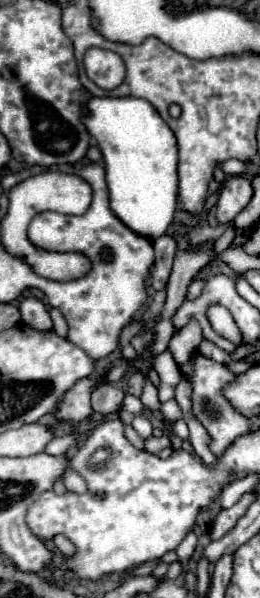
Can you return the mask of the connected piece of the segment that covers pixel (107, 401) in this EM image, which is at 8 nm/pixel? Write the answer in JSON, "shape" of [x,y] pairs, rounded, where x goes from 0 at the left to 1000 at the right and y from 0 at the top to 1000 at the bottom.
{"shape":[[[392,642],[354,656],[354,682],[377,692],[446,692],[469,686],[477,652],[438,642]]]}

